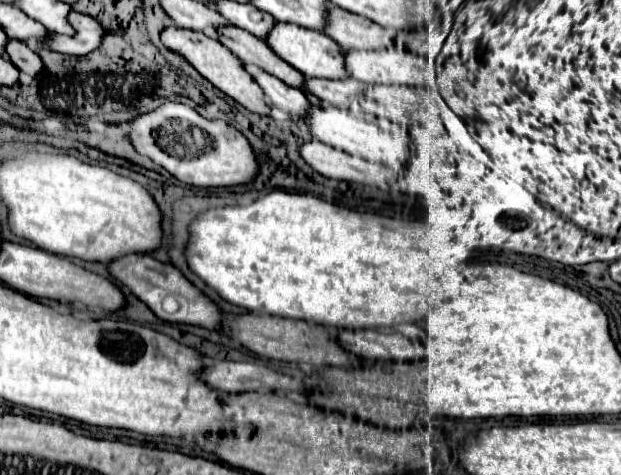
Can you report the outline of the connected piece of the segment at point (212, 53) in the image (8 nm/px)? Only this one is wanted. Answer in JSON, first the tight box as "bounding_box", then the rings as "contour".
{"bounding_box":[161,26,271,116],"contour":[[[177,26],[165,28],[161,32],[161,40],[163,40],[163,44],[167,48],[171,48],[171,50],[179,52],[181,56],[185,56],[201,72],[201,76],[205,76],[213,86],[217,86],[221,92],[225,92],[227,96],[231,96],[233,100],[237,100],[241,106],[245,106],[251,112],[257,112],[261,116],[271,116],[271,106],[267,106],[261,86],[245,70],[243,62],[229,48],[225,48],[219,40],[213,40],[213,38],[205,36],[203,32],[183,30],[183,28],[177,28]]]}

